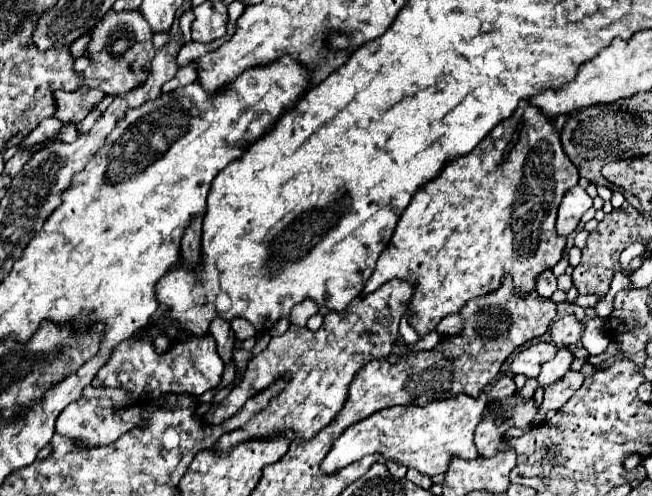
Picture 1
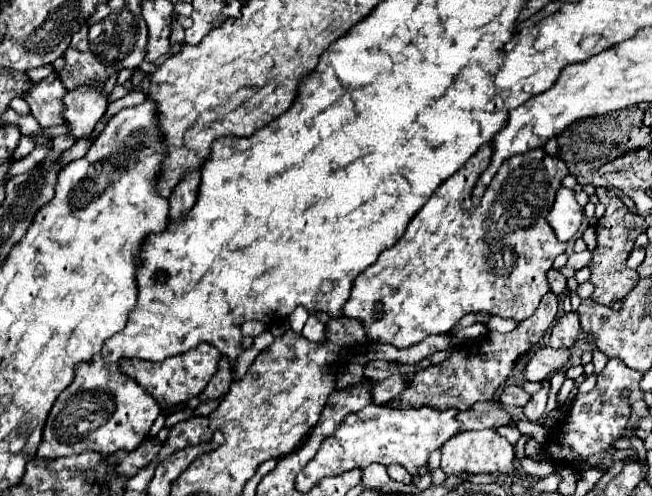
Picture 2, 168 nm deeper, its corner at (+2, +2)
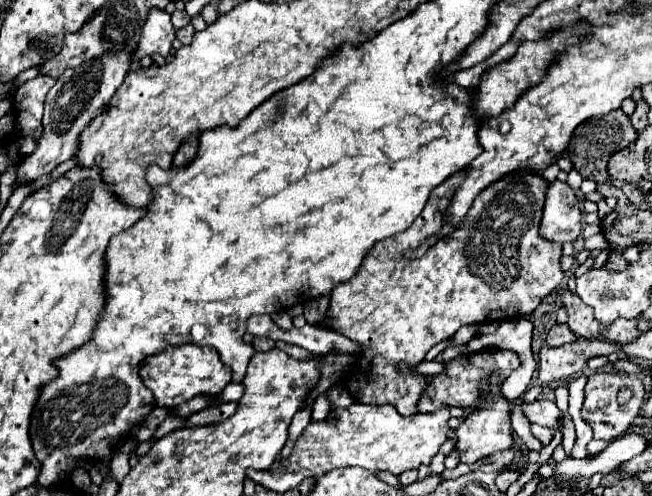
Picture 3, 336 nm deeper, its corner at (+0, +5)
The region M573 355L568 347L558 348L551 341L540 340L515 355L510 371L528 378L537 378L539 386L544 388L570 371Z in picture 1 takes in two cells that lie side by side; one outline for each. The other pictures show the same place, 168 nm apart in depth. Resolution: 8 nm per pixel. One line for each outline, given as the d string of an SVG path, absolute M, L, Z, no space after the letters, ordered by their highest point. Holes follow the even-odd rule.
M539 341L529 345L527 349L519 351L510 365L513 374L525 375L528 378L536 378L541 372L542 365L555 357L558 347L551 341Z
M568 347L558 348L555 357L542 365L541 372L539 372L539 375L536 377L539 386L544 388L556 382L556 379L564 377L571 369L571 364L574 359L573 355L573 352L571 352Z

